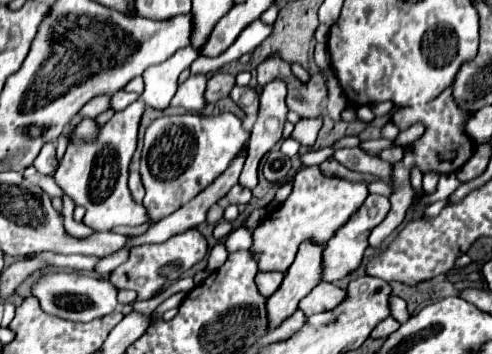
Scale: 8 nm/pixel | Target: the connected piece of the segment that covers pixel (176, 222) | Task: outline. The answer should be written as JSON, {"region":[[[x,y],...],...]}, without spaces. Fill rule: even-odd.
{"region":[[[243,147],[237,153],[235,161],[231,161],[231,165],[203,193],[199,193],[199,197],[193,197],[187,205],[179,207],[175,213],[171,213],[169,217],[161,219],[159,223],[155,223],[147,233],[135,237],[131,245],[161,243],[161,241],[169,239],[175,233],[187,231],[187,229],[197,227],[199,223],[203,223],[205,217],[207,217],[207,211],[219,201],[219,197],[223,197],[223,193],[229,193],[229,189],[237,183],[239,173],[243,169],[245,155],[247,155],[247,147]]]}

